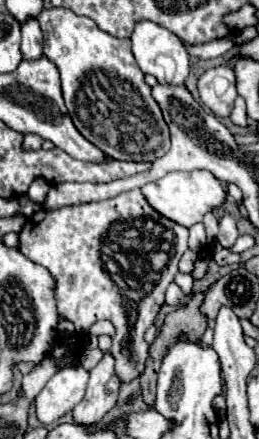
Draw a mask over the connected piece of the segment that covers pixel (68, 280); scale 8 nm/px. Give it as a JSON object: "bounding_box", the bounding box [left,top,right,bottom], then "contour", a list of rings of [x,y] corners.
{"bounding_box":[19,188,187,384],"contour":[[[137,188],[101,202],[63,206],[59,210],[37,210],[27,218],[19,232],[19,250],[31,262],[41,264],[51,272],[55,278],[53,292],[57,310],[63,318],[73,322],[77,334],[87,334],[97,320],[107,318],[113,322],[117,332],[109,352],[115,358],[115,374],[121,384],[139,378],[149,358],[149,344],[143,336],[163,306],[167,286],[175,280],[177,264],[187,250],[187,228],[153,210]]]}

